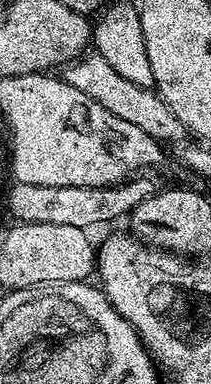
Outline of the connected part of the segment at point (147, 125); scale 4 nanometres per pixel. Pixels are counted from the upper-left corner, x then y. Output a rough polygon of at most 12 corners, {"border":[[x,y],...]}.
{"border":[[96,51],[63,80],[168,146],[187,130],[152,88],[127,82]]}

